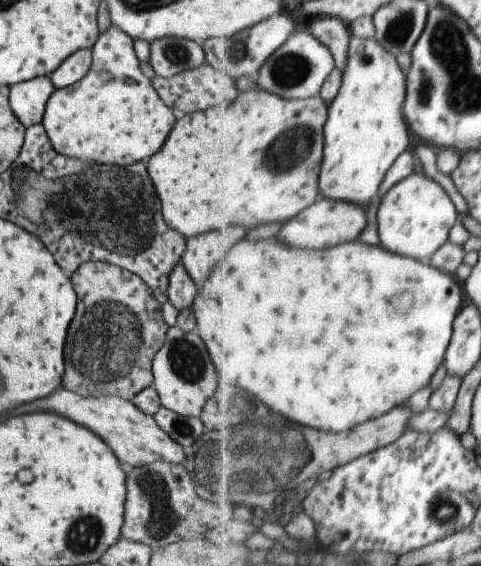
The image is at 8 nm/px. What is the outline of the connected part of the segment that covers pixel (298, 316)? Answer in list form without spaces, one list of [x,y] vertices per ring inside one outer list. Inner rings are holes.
[[[264,238],[238,241],[229,252],[228,260],[221,255],[208,276],[196,287],[190,309],[195,320],[194,330],[205,344],[220,384],[226,384],[226,376],[230,376],[230,384],[252,392],[274,412],[290,418],[291,421],[326,432],[339,433],[381,417],[393,408],[406,404],[414,396],[414,392],[418,392],[426,384],[431,384],[432,377],[444,363],[449,350],[455,316],[458,316],[464,306],[462,291],[460,283],[456,282],[451,274],[444,274],[442,269],[424,261],[390,252],[390,249],[382,244],[369,245],[358,240],[324,250],[300,250],[286,246],[276,238]]]

